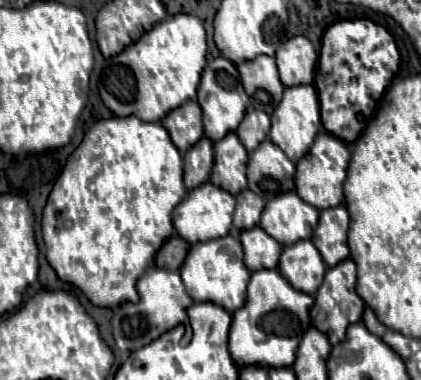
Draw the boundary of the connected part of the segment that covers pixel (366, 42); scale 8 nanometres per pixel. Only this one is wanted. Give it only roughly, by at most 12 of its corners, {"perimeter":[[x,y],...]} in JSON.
{"perimeter":[[370,19],[322,35],[324,129],[354,143],[394,79],[398,47]]}

